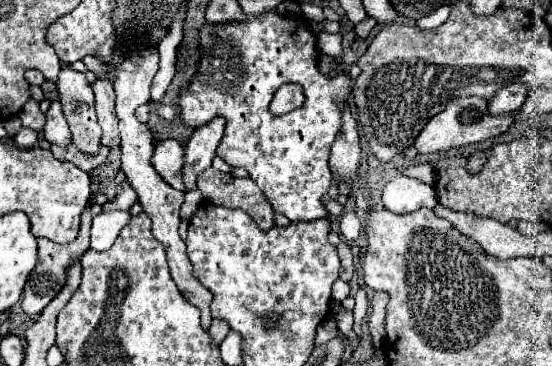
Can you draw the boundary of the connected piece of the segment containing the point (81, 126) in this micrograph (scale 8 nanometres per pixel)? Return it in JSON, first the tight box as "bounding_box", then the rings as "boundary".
{"bounding_box":[57,64,101,156],"boundary":[[[63,64],[63,70],[61,70],[59,80],[57,80],[57,88],[59,88],[59,100],[63,102],[65,118],[67,118],[69,128],[71,128],[71,144],[77,150],[81,150],[83,154],[95,156],[101,148],[101,126],[97,122],[97,116],[95,116],[95,98],[93,98],[91,84],[85,80],[85,76],[81,72],[75,72]]]}

